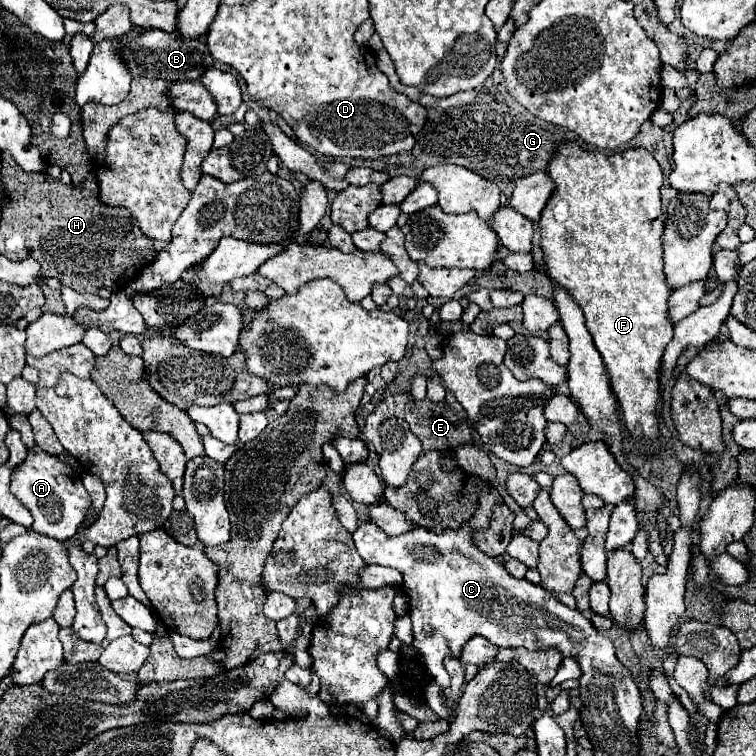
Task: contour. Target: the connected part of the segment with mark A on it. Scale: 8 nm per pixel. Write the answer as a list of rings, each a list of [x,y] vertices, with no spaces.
[[[40,447],[28,449],[26,459],[12,469],[10,493],[30,509],[34,517],[32,529],[40,535],[64,541],[70,539],[82,525],[92,505],[88,491],[82,485],[82,475],[72,471],[66,463],[60,463],[54,455],[46,453]]]

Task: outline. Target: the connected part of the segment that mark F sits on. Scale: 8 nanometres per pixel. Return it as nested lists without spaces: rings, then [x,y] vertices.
[[[564,143],[558,147],[554,161],[550,161],[548,169],[550,177],[556,183],[556,193],[550,197],[548,205],[542,211],[540,217],[540,227],[542,227],[542,249],[544,249],[544,259],[546,259],[546,271],[548,277],[554,279],[558,285],[564,285],[570,295],[578,301],[578,305],[584,311],[586,317],[586,327],[590,335],[594,337],[594,345],[600,351],[606,371],[610,375],[610,385],[612,391],[620,403],[622,419],[626,425],[626,431],[638,441],[638,439],[648,439],[648,441],[658,441],[660,439],[660,427],[658,427],[658,403],[662,399],[662,385],[660,385],[660,367],[662,367],[662,357],[666,351],[666,345],[672,341],[672,329],[674,323],[668,317],[668,297],[672,293],[672,287],[666,281],[664,275],[664,215],[660,207],[660,187],[662,187],[662,169],[654,161],[654,157],[646,149],[628,149],[624,153],[614,153],[614,155],[604,155],[604,153],[592,153],[582,147],[572,147],[572,143]]]

